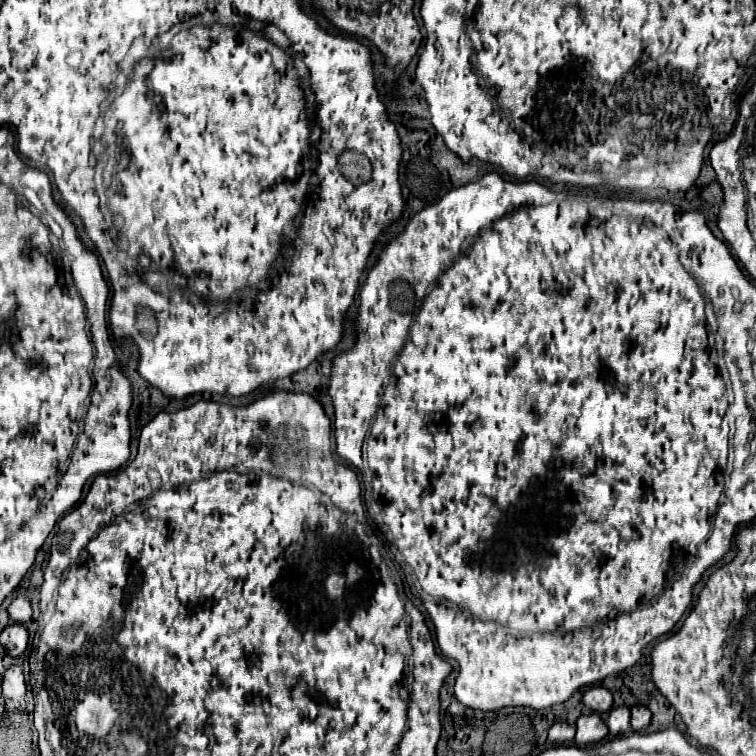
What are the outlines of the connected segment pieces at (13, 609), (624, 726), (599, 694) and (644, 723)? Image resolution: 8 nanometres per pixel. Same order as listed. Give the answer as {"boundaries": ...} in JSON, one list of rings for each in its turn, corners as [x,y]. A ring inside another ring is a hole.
{"boundaries":[[[[18,596],[12,600],[12,604],[8,606],[8,614],[12,620],[16,622],[28,622],[32,618],[32,606],[30,600],[24,596]]],[[[628,706],[612,708],[612,710],[608,712],[608,720],[606,720],[606,724],[608,724],[612,736],[626,734],[626,732],[630,730],[630,708],[628,708]]],[[[594,686],[594,688],[586,690],[586,694],[584,694],[582,700],[584,700],[584,704],[590,710],[594,710],[598,714],[604,714],[604,712],[608,712],[612,708],[612,694],[604,686]]],[[[634,706],[632,708],[632,728],[634,730],[648,728],[650,718],[652,718],[652,714],[650,714],[650,710],[646,706]]]]}

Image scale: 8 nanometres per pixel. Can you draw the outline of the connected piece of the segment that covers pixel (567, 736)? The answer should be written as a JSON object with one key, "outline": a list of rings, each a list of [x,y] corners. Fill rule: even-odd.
{"outline":[[[558,720],[558,722],[554,722],[554,724],[550,726],[548,738],[550,738],[552,742],[564,744],[564,742],[572,742],[572,740],[574,740],[574,732],[576,732],[576,728],[574,728],[572,724]]]}

